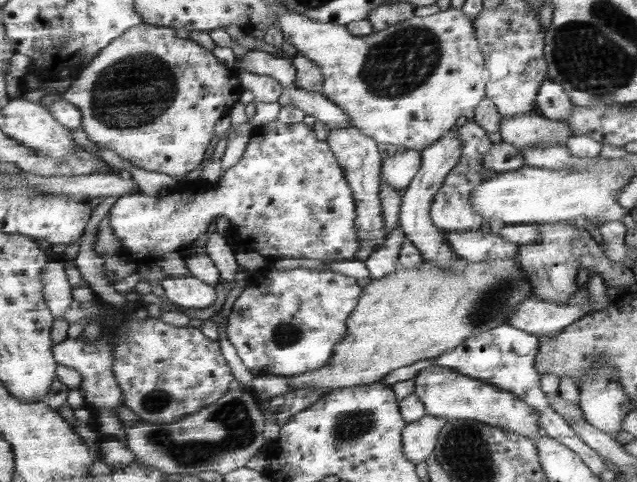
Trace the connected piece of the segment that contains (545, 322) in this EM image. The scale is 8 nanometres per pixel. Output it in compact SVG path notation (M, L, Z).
M580 288L567 303L550 303L536 296L526 298L507 319L507 322L532 335L546 337L558 335L563 327L567 327L590 312L588 293Z

